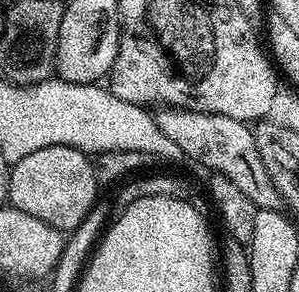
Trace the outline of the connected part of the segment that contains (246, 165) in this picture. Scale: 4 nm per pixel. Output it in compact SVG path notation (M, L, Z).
M166 105L161 109L163 111L156 115L159 129L164 137L168 137L168 141L172 141L172 145L176 145L176 149L182 151L187 160L195 159L196 162L211 167L211 172L228 176L259 209L274 209L279 206L278 190L264 169L264 161L260 161L253 130L247 124L232 117L195 111L189 107Z

